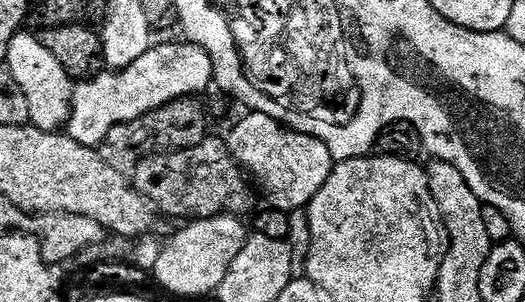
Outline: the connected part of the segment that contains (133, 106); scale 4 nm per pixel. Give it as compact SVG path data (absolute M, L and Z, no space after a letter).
M181 42L181 44L160 44L149 48L138 62L126 66L122 70L105 70L99 76L91 77L75 85L72 93L72 115L69 116L66 125L67 135L74 138L87 148L96 148L110 134L110 130L119 124L125 124L131 120L138 120L148 112L153 112L159 108L165 108L170 102L181 100L184 96L195 97L196 92L207 93L213 83L212 59L206 54L204 48L199 48L196 44Z

